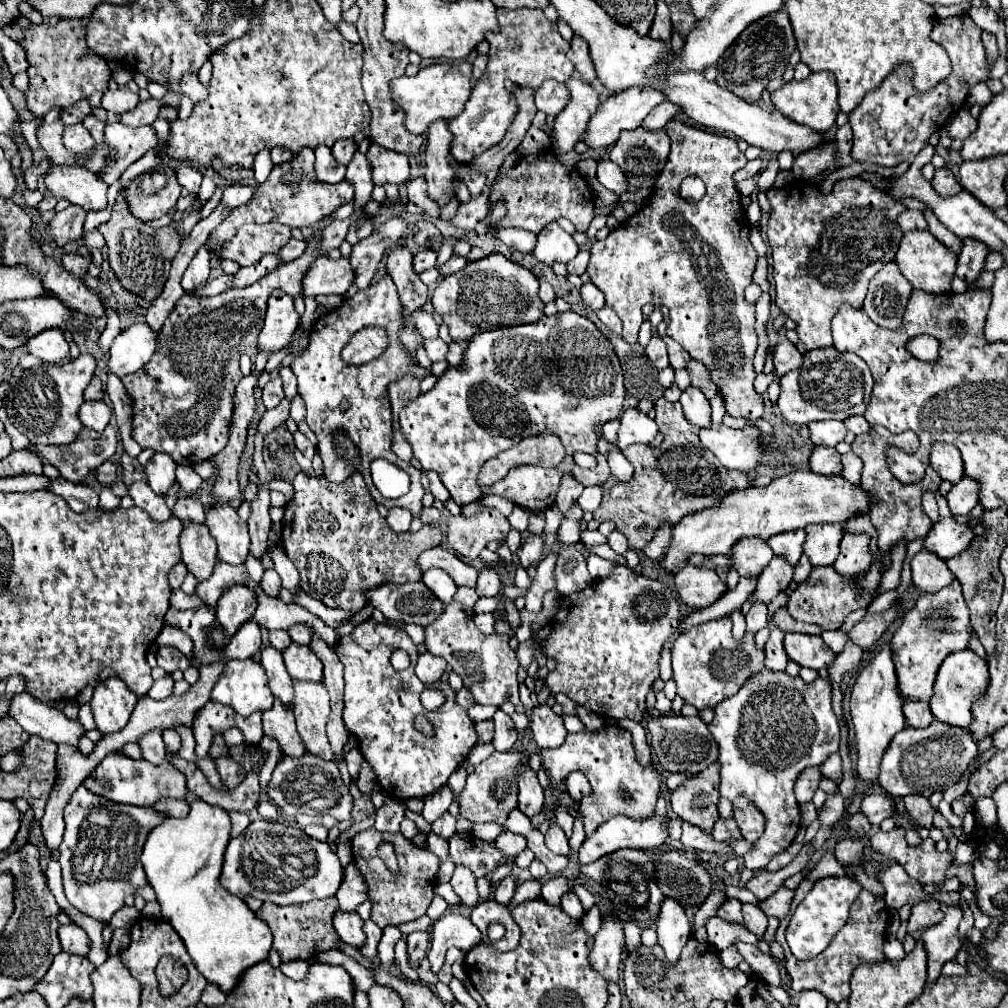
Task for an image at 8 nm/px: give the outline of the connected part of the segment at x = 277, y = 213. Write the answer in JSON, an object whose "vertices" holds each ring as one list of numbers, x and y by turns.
{"vertices":[[299,150,299,154,295,154,293,160,273,166,269,178,257,186,255,198,251,198,251,202,247,202,235,210,231,210,231,214,213,230,213,234,207,240,207,248,211,252,215,248,221,248,221,244,231,240,235,236,237,228,247,222,257,222,257,224,279,222,279,224,287,224,291,228,305,228,305,226,317,224,319,220,331,216,335,212,335,208,347,204,353,198,353,184,349,184,347,180,339,182,339,186,331,186,327,182,317,182,313,162,315,162,313,150]]}

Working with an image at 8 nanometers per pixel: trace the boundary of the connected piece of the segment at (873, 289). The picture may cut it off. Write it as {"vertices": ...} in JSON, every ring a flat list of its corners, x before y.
{"vertices":[[887,262,883,270,871,278,863,310,875,324,895,330,901,326,911,290,913,286,899,272,897,264]]}

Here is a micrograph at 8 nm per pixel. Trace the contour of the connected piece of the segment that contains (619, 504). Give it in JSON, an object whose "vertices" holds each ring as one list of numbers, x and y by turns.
{"vertices":[[659,398,655,402,655,412,655,422,665,440,657,448,631,444,621,450,635,468,633,478,611,486,593,514,599,522,613,520,617,530,627,536,631,550,643,550,643,546,655,538,655,530,659,530,661,522,675,524,687,514,719,504,729,492,751,486,745,472,721,466,719,460,701,446,697,436,699,428,685,420,681,402,667,402,665,398]]}

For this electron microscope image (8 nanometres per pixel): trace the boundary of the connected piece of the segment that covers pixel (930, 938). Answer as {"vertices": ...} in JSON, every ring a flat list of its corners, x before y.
{"vertices":[[941,902,941,910,945,914,943,922,927,928,923,934,921,934,921,940,925,944,925,950,927,950,927,974,929,974,929,984,933,984,939,974,941,974,941,968,945,962,953,960,957,950,961,948,961,940,959,940,959,922,961,922,961,908,959,906,947,906]]}

